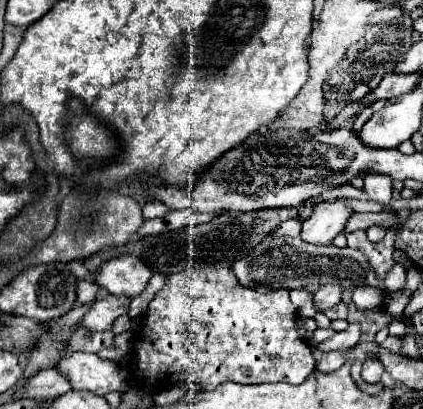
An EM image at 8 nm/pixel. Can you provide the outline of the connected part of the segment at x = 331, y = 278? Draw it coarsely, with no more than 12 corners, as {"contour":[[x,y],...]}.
{"contour":[[283,220],[233,264],[257,292],[341,284],[399,292],[405,268],[383,280],[359,250],[303,242]]}

